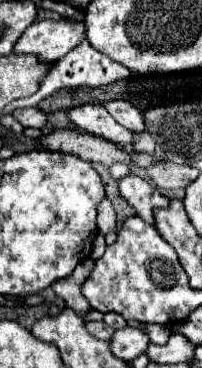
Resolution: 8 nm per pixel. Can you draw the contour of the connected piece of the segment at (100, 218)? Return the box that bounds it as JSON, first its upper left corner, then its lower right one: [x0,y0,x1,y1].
[97,197,115,235]

